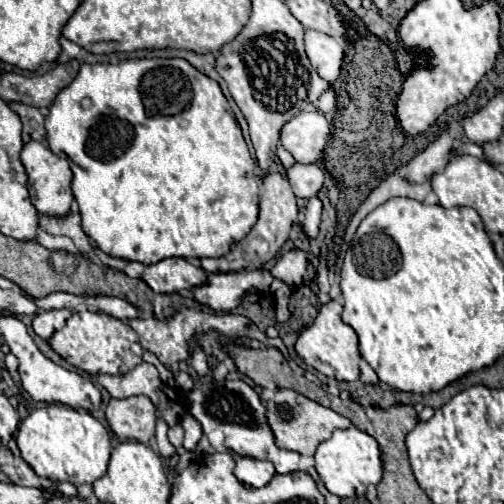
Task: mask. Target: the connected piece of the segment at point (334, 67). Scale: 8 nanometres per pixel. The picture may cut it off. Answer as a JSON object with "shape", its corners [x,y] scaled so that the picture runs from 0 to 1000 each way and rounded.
{"shape":[[[609,60],[605,99],[609,99],[609,111],[613,111],[621,135],[629,139],[629,147],[641,159],[649,159],[653,167],[661,167],[677,147],[677,127],[681,127],[681,111],[685,111],[681,83],[657,75],[649,67],[637,67],[629,60]]]}

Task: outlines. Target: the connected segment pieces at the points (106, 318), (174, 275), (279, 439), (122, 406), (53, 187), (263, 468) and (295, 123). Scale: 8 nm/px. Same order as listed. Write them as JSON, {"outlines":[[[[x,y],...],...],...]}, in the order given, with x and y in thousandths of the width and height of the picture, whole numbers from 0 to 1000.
{"outlines":[[[[149,619],[133,647],[109,659],[97,675],[101,690],[125,706],[137,722],[177,738],[177,742],[248,742],[272,722],[280,722],[284,690],[276,683],[276,663],[216,623],[188,619]]],[[[331,512],[292,528],[284,556],[319,583],[343,583],[411,563],[411,540],[399,528],[383,528],[367,512]]],[[[550,774],[546,794],[530,798],[530,833],[546,861],[546,877],[554,889],[581,893],[581,897],[593,897],[605,905],[621,905],[629,885],[657,869],[661,853],[696,845],[696,837],[685,825],[589,782],[585,774]]],[[[260,786],[248,794],[220,790],[212,802],[212,813],[208,813],[208,825],[212,825],[216,845],[224,849],[224,857],[236,869],[268,869],[268,873],[292,881],[308,865],[308,806],[292,786]]],[[[69,278],[46,290],[42,321],[58,349],[58,397],[73,413],[73,421],[89,429],[133,429],[145,405],[145,381],[141,381],[145,341],[137,333],[137,321],[129,313],[117,313],[89,286],[69,282]]],[[[470,909],[466,944],[474,956],[498,968],[522,968],[542,944],[546,925],[534,913],[506,913],[506,909]]],[[[593,222],[554,262],[554,278],[597,325],[629,321],[649,290],[657,246],[637,222]]]]}

